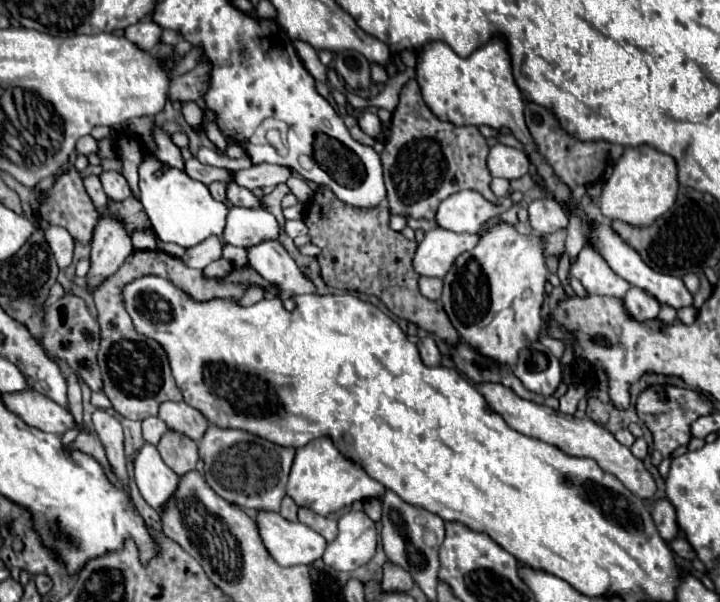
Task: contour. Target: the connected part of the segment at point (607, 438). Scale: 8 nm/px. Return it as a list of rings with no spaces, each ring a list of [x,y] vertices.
[[[477,383],[475,387],[485,397],[489,411],[499,413],[511,429],[515,429],[523,435],[541,439],[545,443],[551,443],[551,445],[559,447],[561,451],[565,451],[567,455],[589,457],[589,459],[597,461],[603,471],[615,475],[631,493],[635,493],[641,499],[649,499],[657,491],[655,481],[649,475],[649,471],[645,469],[643,461],[633,457],[631,449],[621,445],[603,425],[597,425],[591,419],[577,419],[573,415],[561,413],[559,409],[551,409],[547,405],[537,405],[533,401],[521,399],[519,395],[515,395],[509,387],[501,385],[501,383]]]

